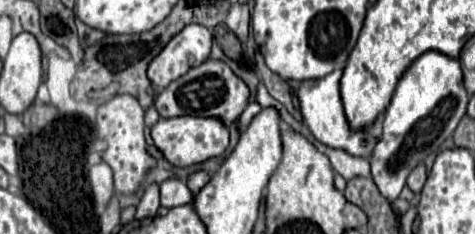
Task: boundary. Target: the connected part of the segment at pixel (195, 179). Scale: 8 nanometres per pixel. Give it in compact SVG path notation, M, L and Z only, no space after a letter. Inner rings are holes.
M204 170L192 172L192 174L188 176L188 180L186 180L188 188L192 190L192 196L196 196L198 190L202 190L202 186L204 186L208 180L210 180L210 174L208 174L208 172L204 172Z

